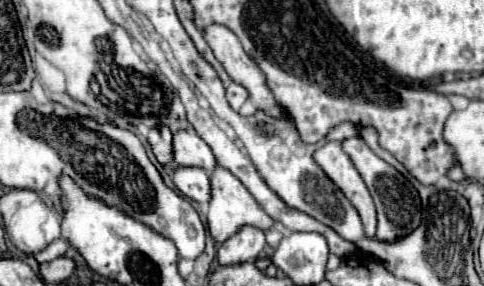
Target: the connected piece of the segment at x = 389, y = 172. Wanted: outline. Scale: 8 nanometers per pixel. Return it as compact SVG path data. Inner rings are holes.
M356 135L356 137L350 137L350 139L342 141L342 149L344 149L344 153L348 153L350 161L354 163L354 167L362 175L362 179L364 179L364 183L366 183L366 187L368 187L374 203L376 203L376 211L378 211L378 231L376 231L376 237L380 241L392 241L392 239L408 235L412 229L416 229L420 225L420 219L422 219L422 207L420 207L418 191L414 195L414 185L400 171L396 171L386 161L382 161L364 143L362 137Z

